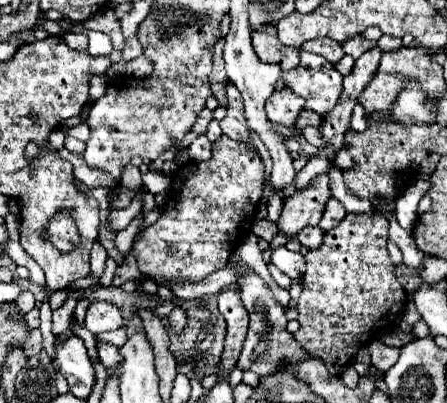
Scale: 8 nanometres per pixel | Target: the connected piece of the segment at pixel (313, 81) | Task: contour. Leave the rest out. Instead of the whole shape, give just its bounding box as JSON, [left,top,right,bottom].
[283,50,343,114]

